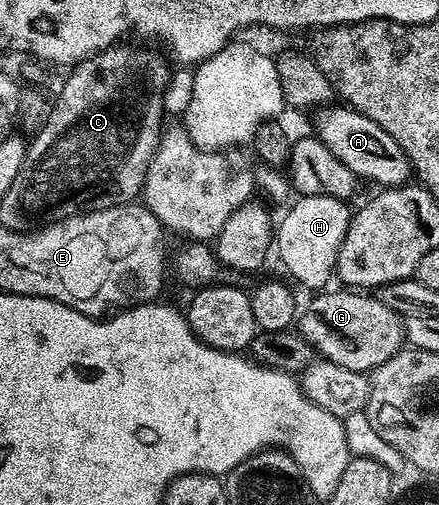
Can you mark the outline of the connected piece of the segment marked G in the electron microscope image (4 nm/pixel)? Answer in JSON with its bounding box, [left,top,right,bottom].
[296,290,404,374]

